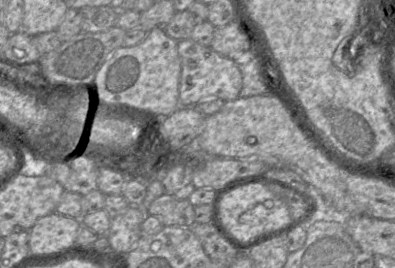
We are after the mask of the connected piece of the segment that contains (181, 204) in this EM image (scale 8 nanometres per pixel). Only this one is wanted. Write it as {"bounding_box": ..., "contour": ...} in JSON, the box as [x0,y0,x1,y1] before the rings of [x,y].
{"bounding_box":[147,193,195,227],"contour":[[[164,193],[156,198],[147,208],[147,215],[157,217],[164,226],[191,227],[195,223],[194,206],[186,200],[179,200],[173,194]]]}

